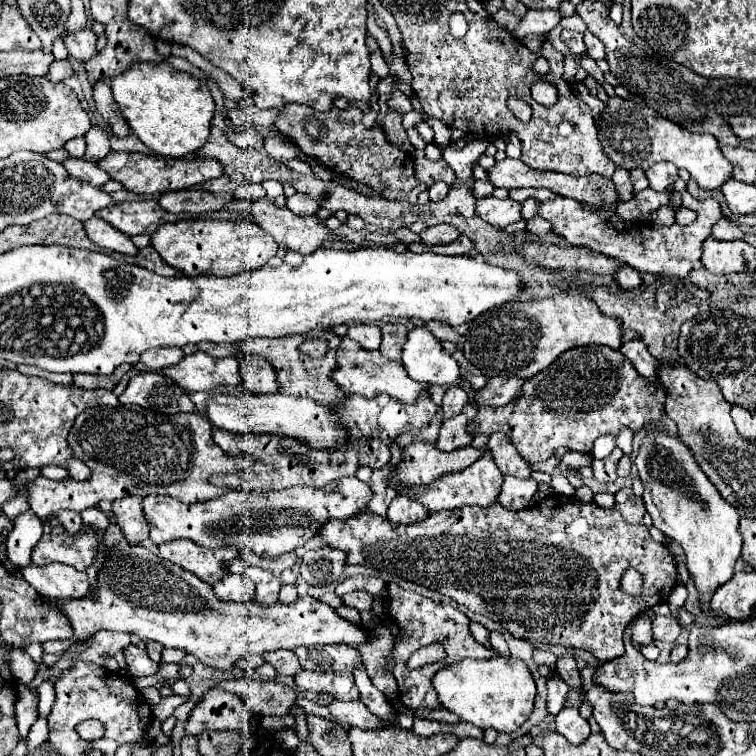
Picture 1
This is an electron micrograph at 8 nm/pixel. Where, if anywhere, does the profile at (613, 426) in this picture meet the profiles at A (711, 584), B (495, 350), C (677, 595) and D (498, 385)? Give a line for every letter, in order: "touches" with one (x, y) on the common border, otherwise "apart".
A: touches (653, 427)
B: touches (567, 350)
C: apart
D: touches (506, 403)

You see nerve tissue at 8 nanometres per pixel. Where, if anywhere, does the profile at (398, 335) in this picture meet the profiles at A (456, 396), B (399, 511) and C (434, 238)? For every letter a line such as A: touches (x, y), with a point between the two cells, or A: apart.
A: apart
B: apart
C: apart

